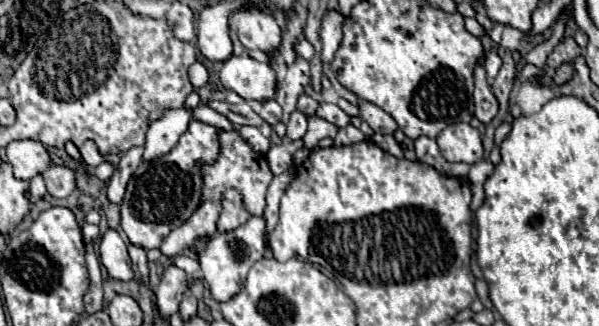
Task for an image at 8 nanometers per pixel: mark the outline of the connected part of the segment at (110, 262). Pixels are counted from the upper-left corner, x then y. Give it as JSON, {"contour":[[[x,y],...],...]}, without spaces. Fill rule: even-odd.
{"contour":[[[109,228],[101,238],[99,238],[99,256],[101,264],[107,268],[109,276],[115,280],[133,280],[133,270],[131,270],[131,260],[127,254],[127,246],[121,238],[121,234],[113,228]]]}

